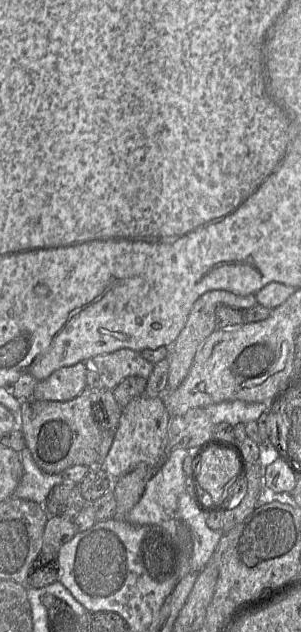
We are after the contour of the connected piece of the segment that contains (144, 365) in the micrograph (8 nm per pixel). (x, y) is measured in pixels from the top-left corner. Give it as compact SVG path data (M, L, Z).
M129 348L95 356L89 363L99 374L103 387L109 390L113 390L129 376L148 379L154 368L154 365L144 359L141 353Z

